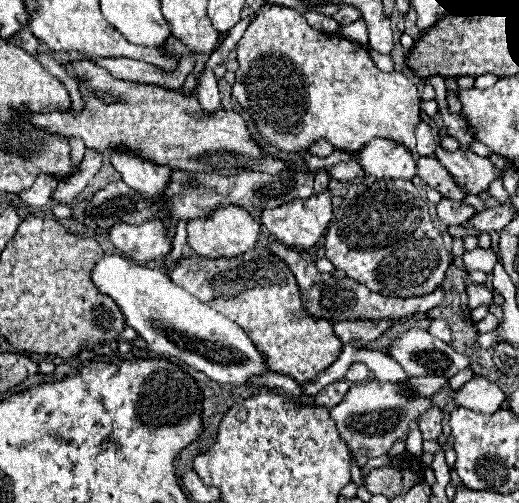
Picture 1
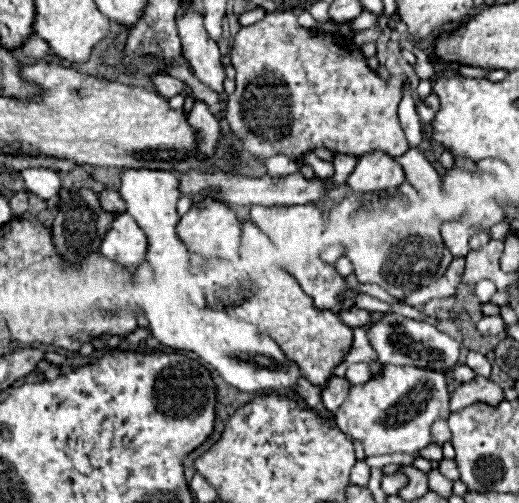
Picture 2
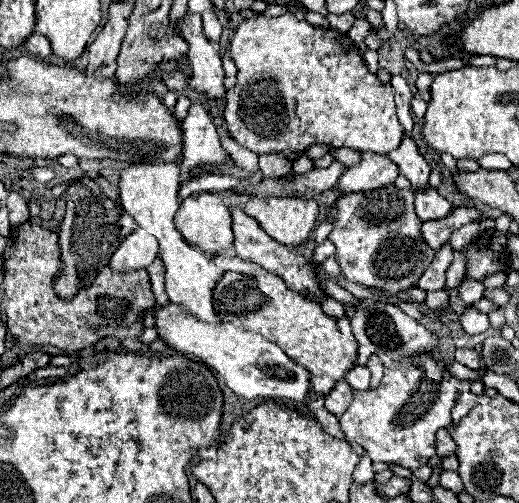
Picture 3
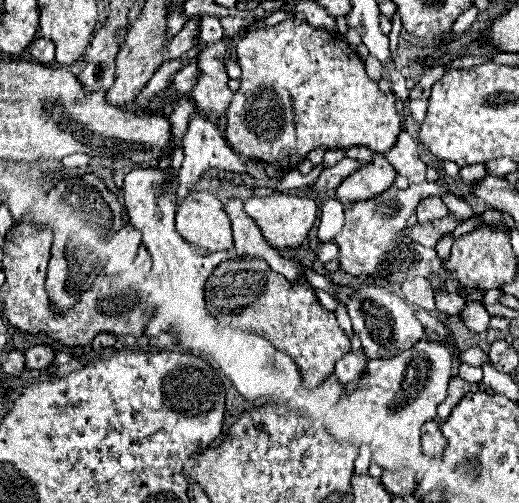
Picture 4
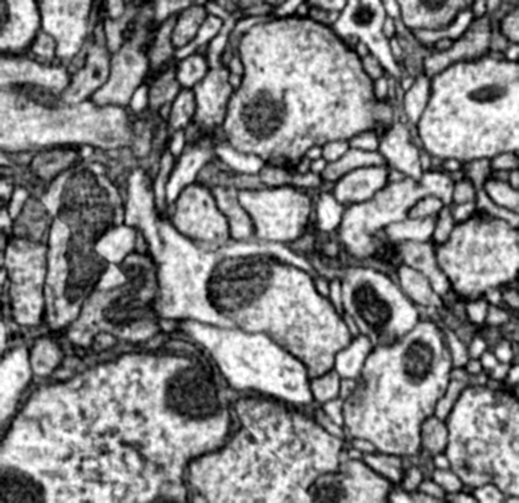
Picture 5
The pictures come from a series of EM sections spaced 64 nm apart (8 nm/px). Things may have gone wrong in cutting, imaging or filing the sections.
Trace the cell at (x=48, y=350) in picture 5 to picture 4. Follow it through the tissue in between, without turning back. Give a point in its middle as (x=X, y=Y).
(x=40, y=357)

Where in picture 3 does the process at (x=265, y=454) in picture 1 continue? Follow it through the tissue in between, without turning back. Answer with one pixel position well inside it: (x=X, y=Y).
(x=277, y=468)

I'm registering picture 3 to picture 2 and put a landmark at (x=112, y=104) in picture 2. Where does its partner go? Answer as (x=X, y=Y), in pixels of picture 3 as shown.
(x=110, y=98)

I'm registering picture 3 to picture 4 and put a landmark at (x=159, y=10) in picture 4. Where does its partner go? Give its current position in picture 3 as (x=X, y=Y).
(x=157, y=9)

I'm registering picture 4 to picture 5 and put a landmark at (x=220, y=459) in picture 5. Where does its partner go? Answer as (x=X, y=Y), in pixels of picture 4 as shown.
(x=219, y=453)

